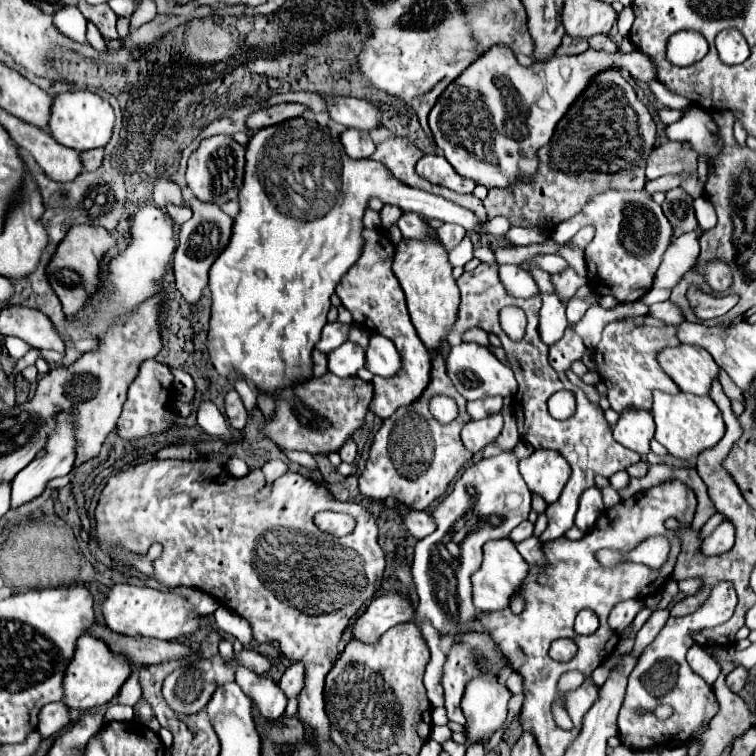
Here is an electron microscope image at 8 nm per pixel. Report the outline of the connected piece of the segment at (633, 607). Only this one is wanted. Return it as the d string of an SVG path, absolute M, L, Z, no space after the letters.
M641 598L623 600L619 606L613 606L613 610L609 614L609 626L615 632L623 632L631 624L631 620L641 612L643 606L645 606L645 602Z

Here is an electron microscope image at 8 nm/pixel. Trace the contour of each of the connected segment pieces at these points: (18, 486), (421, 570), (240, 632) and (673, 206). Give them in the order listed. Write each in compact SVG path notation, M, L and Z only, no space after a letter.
M57 412L55 416L55 428L53 432L47 436L47 442L45 442L45 448L41 452L39 458L35 458L33 462L29 462L25 468L27 468L27 476L19 474L15 476L13 480L13 508L37 498L49 480L53 478L59 478L59 476L67 476L69 470L73 468L73 460L75 460L75 446L77 446L77 440L75 440L75 418L73 418L73 412Z
M505 450L493 458L481 458L473 466L469 466L463 476L455 482L453 490L433 508L429 516L435 522L435 532L415 544L413 554L413 578L419 594L417 604L417 622L431 622L431 626L443 634L459 634L461 628L475 620L477 610L471 602L471 584L469 576L481 564L481 544L495 538L507 538L509 532L527 518L531 510L531 492L525 480L519 474L519 458L515 450Z
M217 608L217 612L215 612L215 622L217 622L217 628L219 628L221 632L235 636L237 640L241 640L243 646L247 646L247 644L253 640L249 622L247 622L245 618L241 618L241 616L229 612L227 608Z
M673 188L667 192L667 198L663 202L663 212L673 226L675 232L673 238L679 238L681 234L691 232L699 226L693 210L693 198L683 188Z

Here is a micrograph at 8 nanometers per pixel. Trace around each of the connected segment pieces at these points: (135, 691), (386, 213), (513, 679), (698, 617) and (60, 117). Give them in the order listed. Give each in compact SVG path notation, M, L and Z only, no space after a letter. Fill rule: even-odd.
M133 670L131 676L127 678L127 682L123 684L121 692L119 692L119 704L127 704L133 706L137 700L141 698L141 686L139 686L139 672Z
M385 204L383 210L379 212L379 216L381 216L381 224L383 224L385 228L389 228L389 226L393 226L393 224L397 222L397 218L401 216L401 208L391 206L391 204Z
M511 672L511 674L509 674L509 678L507 678L505 686L507 686L507 690L509 690L513 696L517 696L517 694L521 694L521 692L523 692L523 680L521 680L521 676L517 676L515 672Z
M719 582L713 586L709 598L705 600L705 604L701 604L701 608L697 608L689 616L670 617L665 628L657 634L657 638L643 650L633 672L629 674L625 702L619 712L619 738L625 746L629 746L631 750L645 750L657 746L671 746L671 744L683 746L693 738L691 734L695 734L705 720L717 714L719 706L713 692L711 692L711 708L709 708L709 686L699 674L693 674L693 670L685 660L685 654L693 644L691 632L723 624L733 616L735 604L737 604L737 594L733 584ZM659 704L671 704L675 710L673 716L665 722L657 720L657 716L653 714L653 710Z
M73 90L73 92L61 92L53 98L51 106L51 118L49 118L49 134L63 146L73 148L77 152L101 148L109 142L111 130L113 130L113 108L107 100L101 96L89 92L89 90Z

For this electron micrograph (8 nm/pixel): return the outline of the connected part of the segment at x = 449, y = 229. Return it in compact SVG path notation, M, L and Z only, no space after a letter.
M443 224L437 228L437 236L447 250L453 250L465 238L465 228L459 224Z

